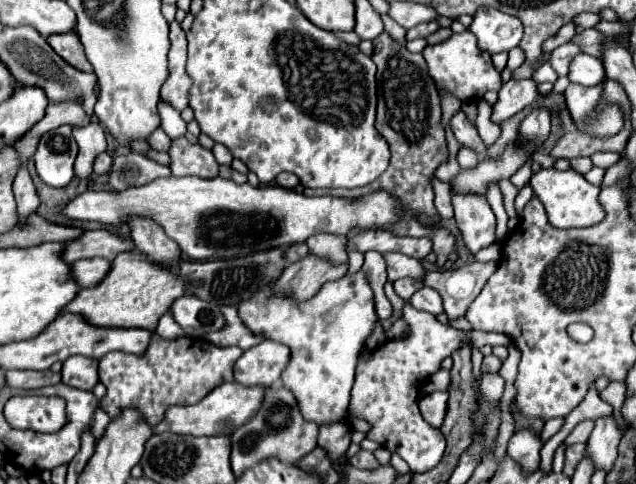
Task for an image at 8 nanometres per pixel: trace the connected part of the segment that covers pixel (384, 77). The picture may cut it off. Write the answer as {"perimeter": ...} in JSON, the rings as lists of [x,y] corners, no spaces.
{"perimeter":[[[381,32],[373,40],[371,60],[377,66],[377,122],[375,128],[387,140],[391,148],[391,162],[387,172],[383,172],[369,186],[355,190],[341,190],[341,198],[357,198],[371,194],[375,190],[393,192],[407,208],[405,218],[393,226],[397,236],[427,236],[433,240],[433,252],[437,254],[437,266],[443,266],[447,254],[455,250],[455,238],[449,230],[441,226],[425,228],[415,220],[415,214],[435,214],[433,188],[429,184],[435,168],[449,160],[449,150],[445,142],[445,132],[441,126],[441,104],[437,88],[427,74],[427,62],[421,54],[411,54],[405,44],[393,40],[387,32]]]}

